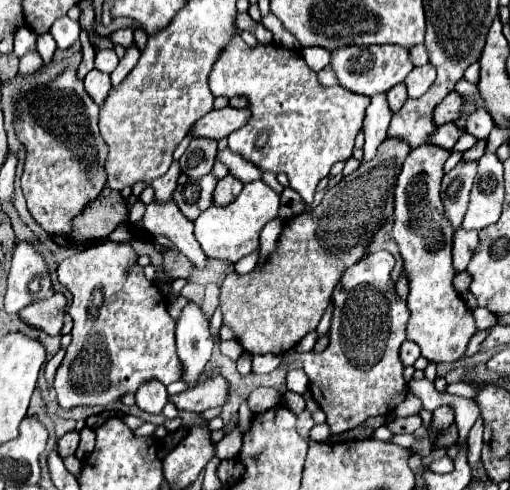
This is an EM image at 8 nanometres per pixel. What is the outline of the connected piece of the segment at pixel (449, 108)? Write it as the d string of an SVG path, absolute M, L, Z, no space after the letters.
M456 92L448 94L434 110L434 122L438 126L446 124L446 122L454 122L456 118L460 118L460 100L462 96L458 96Z

